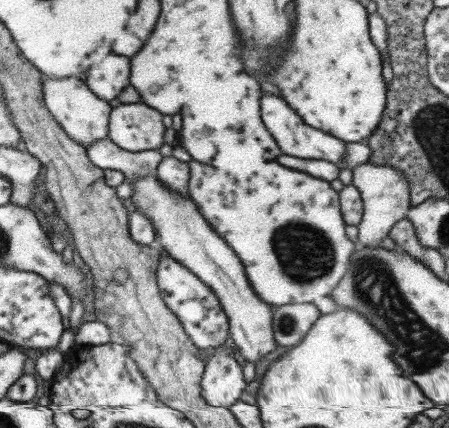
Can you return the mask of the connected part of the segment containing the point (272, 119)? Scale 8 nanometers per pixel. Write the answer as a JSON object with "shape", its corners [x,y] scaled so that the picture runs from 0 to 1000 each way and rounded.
{"shape":[[[584,210],[584,224],[579,224],[579,271],[601,315],[619,334],[628,360],[686,374],[726,374],[748,383],[757,395],[764,393],[762,374],[771,364],[773,332],[755,327],[735,313],[724,313],[706,304],[708,299],[686,294],[646,252],[646,243],[630,229],[624,229],[624,224]]]}

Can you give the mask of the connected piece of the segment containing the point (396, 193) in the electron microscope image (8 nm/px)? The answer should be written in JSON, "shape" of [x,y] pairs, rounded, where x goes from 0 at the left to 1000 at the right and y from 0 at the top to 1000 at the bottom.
{"shape":[[[833,381],[800,383],[784,393],[786,432],[802,446],[811,481],[808,507],[797,523],[800,572],[846,577],[851,561],[866,551],[873,528],[906,509],[913,491],[913,423],[904,418],[900,402],[860,386],[837,386]]]}

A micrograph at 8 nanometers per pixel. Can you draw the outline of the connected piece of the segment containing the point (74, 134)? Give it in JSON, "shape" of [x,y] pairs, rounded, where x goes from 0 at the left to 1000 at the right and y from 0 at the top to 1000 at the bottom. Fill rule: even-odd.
{"shape":[[[98,178],[94,213],[98,213],[98,243],[158,327],[192,343],[243,322],[241,285],[249,250],[243,238],[218,229],[196,206],[194,194],[176,180],[111,182]]]}

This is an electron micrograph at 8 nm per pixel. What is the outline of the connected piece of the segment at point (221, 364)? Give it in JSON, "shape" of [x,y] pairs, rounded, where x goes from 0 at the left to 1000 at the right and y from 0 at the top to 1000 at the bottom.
{"shape":[[[492,806],[459,846],[448,918],[465,949],[517,956],[550,904],[539,853],[523,841],[523,822],[523,815]]]}

